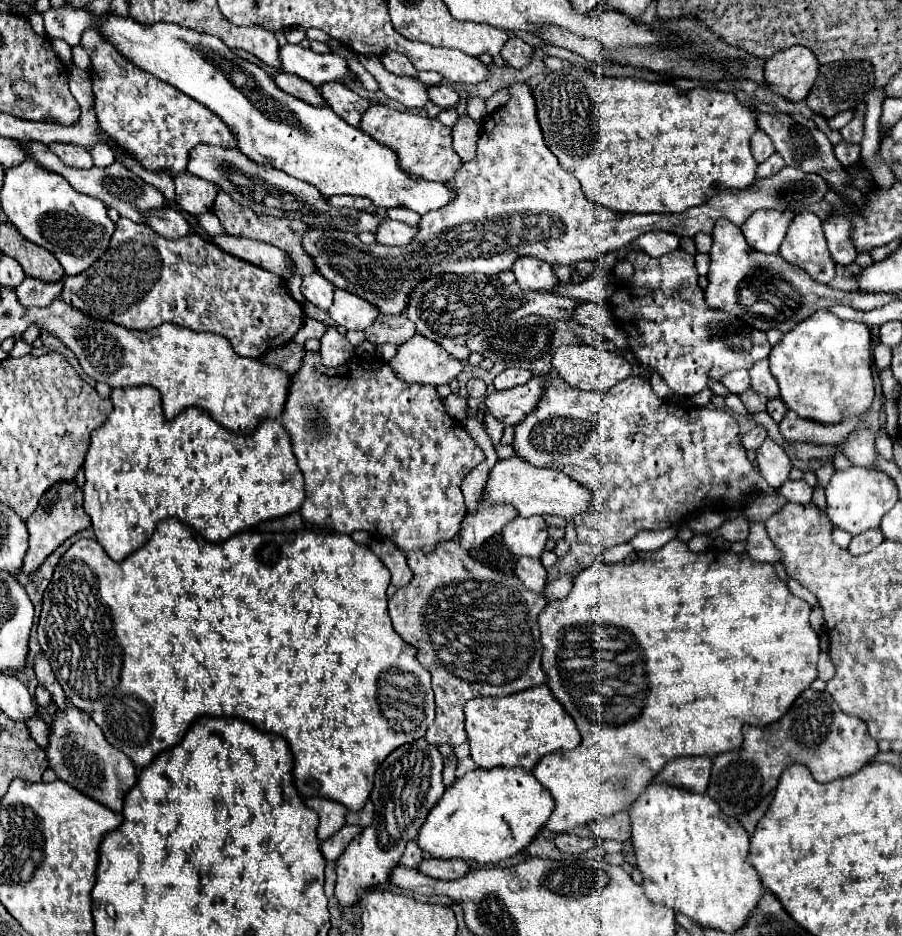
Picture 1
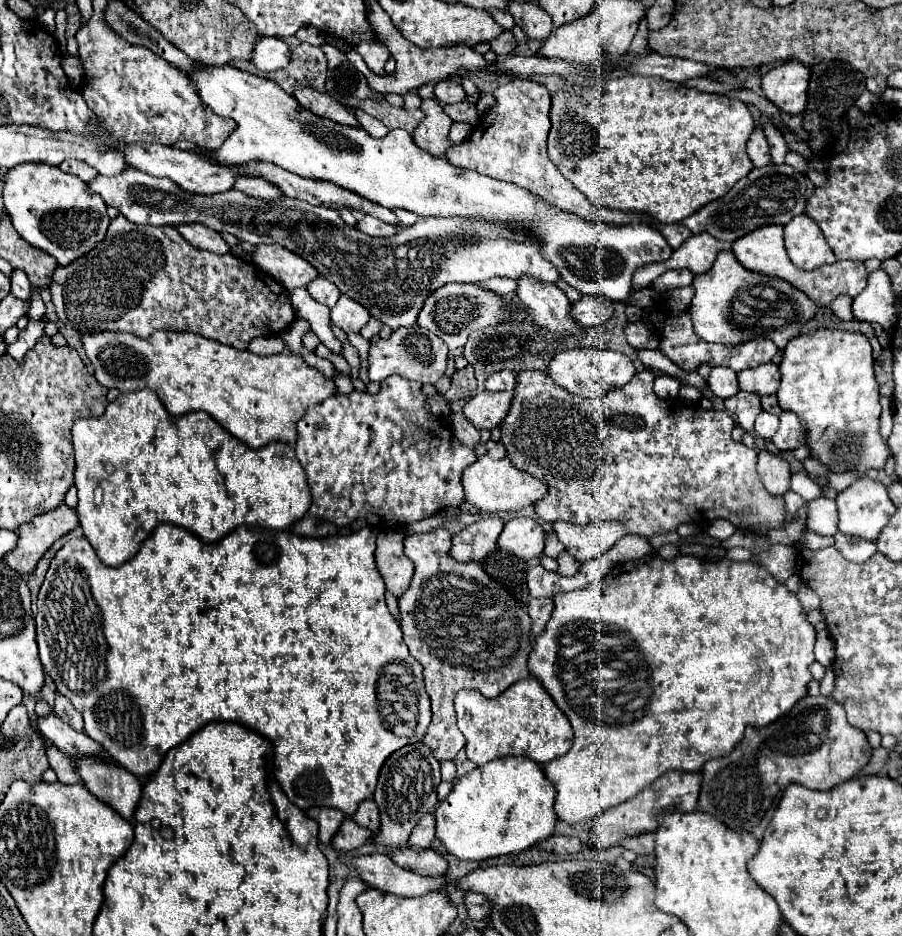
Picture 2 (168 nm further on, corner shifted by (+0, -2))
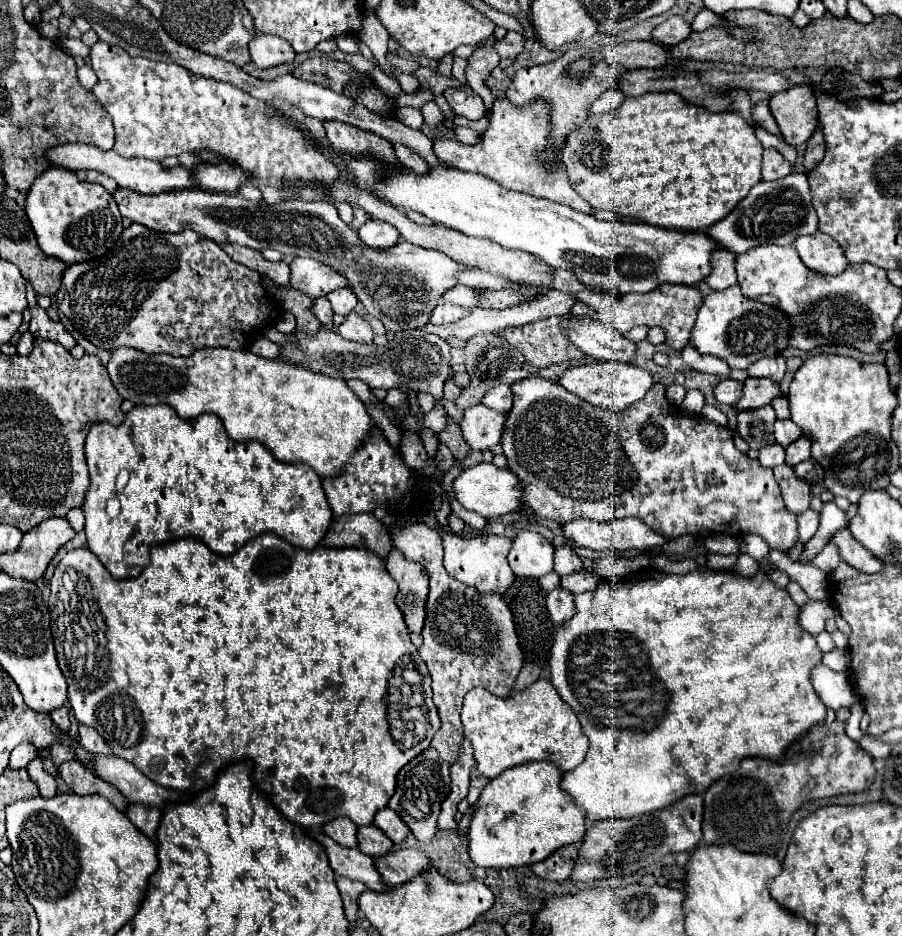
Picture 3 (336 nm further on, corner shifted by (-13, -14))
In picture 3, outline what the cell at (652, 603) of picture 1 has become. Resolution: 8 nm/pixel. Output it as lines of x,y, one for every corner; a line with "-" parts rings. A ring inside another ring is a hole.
696,569
685,575
656,571
650,577
638,581
606,581
600,583
594,591
576,595
574,617
558,627
548,667
554,689
558,691
562,701
572,707
584,735
590,741
584,763
564,773
560,783
560,787
572,797
572,801
580,809
584,807
586,819
602,821
616,817
638,817
664,809
684,795
702,795
710,787
710,783
714,783
722,775
732,775
732,771
738,769
740,759
748,755
768,755
768,759
776,761
780,759
780,755
784,755
784,747
788,747
788,743
804,735
804,731
808,731
812,723
824,721
826,705
820,701
820,695
816,695
816,689
810,681
812,669
822,663
822,651
818,649
816,637
800,627
798,617
800,607
790,599
788,591
776,587
776,583
772,583
772,579
768,579
764,573
756,573
754,577
740,577
734,573
712,569

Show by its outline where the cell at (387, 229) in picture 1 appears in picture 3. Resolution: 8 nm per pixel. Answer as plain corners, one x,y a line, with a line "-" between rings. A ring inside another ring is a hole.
368,219
360,231
358,231
358,237
362,239
364,245
368,247
380,247
380,249
386,249
386,247
394,247
400,239
400,233
384,223
384,221
376,221
376,219

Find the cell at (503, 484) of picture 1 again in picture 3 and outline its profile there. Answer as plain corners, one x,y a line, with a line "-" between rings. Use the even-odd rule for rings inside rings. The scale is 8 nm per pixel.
480,463
476,467
464,469
464,473
454,481
454,491
456,491
456,499
464,509
474,511
486,519
520,511
522,495
524,495
524,487
520,479
510,469
500,469
492,463

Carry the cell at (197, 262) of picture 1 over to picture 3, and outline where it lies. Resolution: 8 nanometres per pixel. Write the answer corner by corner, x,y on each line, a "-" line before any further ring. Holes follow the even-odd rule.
132,223
128,229
124,229
106,255
94,261
70,265
64,271
56,303
58,309
72,321
76,331
100,349
112,351
118,347
134,347
146,353
184,357
206,347
246,349
280,317
278,303
272,303
272,299
266,295
260,273
234,263
218,247
218,243
196,235
194,231
168,235
142,227
140,223

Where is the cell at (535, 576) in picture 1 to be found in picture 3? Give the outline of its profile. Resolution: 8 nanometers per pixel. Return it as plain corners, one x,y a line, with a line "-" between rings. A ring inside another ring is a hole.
556,587
548,593
546,607
548,607
552,623
560,625
574,615
574,595
570,591
564,591
562,587

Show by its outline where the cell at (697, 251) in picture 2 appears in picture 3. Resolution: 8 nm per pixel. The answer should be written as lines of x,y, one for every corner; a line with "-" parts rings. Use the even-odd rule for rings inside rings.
716,249
716,251
712,251
710,263
712,263
712,271
704,279
704,283
710,289
728,289
728,287
738,283
736,269
734,269
736,255
732,251
728,251
728,249

